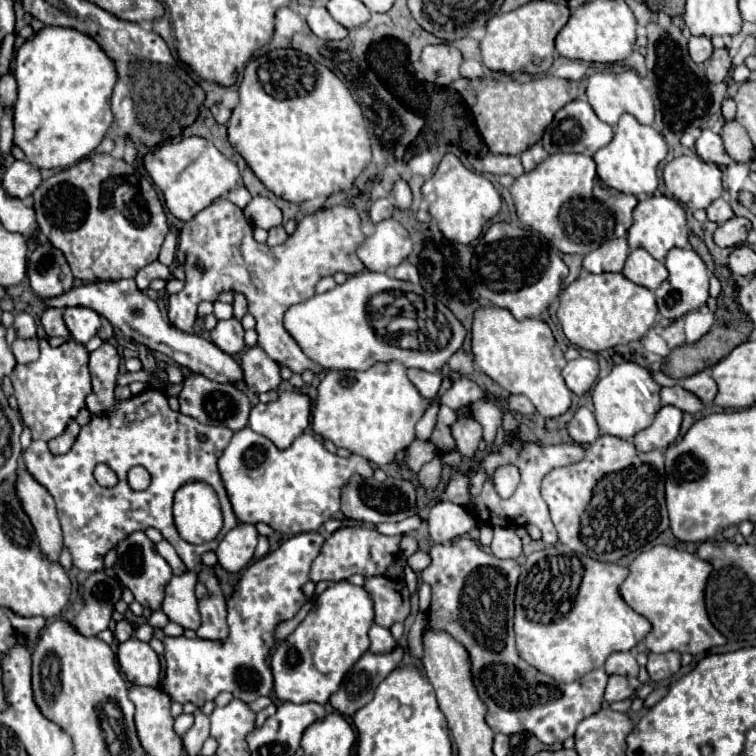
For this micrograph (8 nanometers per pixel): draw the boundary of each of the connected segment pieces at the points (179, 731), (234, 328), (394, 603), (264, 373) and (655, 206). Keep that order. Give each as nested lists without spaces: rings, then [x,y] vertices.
[[[182,713],[182,715],[178,715],[178,717],[176,717],[174,731],[176,731],[176,735],[178,735],[178,737],[184,737],[184,733],[186,733],[192,725],[194,725],[194,717],[192,717],[192,715]]]
[[[236,319],[218,321],[218,325],[210,331],[210,341],[228,355],[238,355],[246,347],[244,329],[242,329],[240,321],[236,321]]]
[[[366,577],[364,589],[374,599],[376,623],[390,629],[394,623],[402,623],[410,613],[410,603],[404,601],[396,581],[388,577]]]
[[[250,347],[242,355],[242,371],[246,387],[254,389],[256,393],[274,391],[280,385],[280,367],[260,349]]]
[[[650,195],[648,199],[640,201],[632,213],[632,227],[626,233],[628,245],[630,249],[646,249],[654,259],[662,261],[666,259],[666,253],[672,247],[686,247],[688,245],[688,223],[686,223],[686,215],[684,209],[670,197],[664,195]]]

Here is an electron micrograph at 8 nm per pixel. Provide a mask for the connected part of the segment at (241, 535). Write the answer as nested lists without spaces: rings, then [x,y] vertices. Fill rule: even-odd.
[[[238,525],[226,533],[216,549],[218,563],[228,573],[240,573],[254,555],[258,545],[258,531],[254,525]]]

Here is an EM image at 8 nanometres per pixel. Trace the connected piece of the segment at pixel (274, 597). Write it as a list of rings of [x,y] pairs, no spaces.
[[[300,533],[282,543],[276,551],[268,553],[266,557],[254,561],[250,567],[244,569],[244,575],[238,583],[238,589],[228,601],[228,625],[230,635],[224,641],[204,641],[204,639],[186,639],[186,637],[164,637],[164,649],[166,649],[166,681],[164,691],[180,703],[194,703],[196,707],[202,707],[206,701],[212,701],[218,693],[230,691],[240,701],[254,701],[258,697],[266,697],[272,691],[272,671],[266,663],[268,651],[274,645],[274,627],[280,621],[292,619],[298,609],[306,603],[306,597],[302,593],[302,585],[310,579],[310,567],[312,561],[320,555],[320,549],[324,545],[326,537],[320,533]]]

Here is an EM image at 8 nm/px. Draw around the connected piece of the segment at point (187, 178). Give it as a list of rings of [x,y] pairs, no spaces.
[[[184,137],[178,143],[160,145],[156,151],[146,153],[142,163],[152,183],[164,193],[168,211],[180,221],[190,221],[198,211],[240,183],[238,167],[204,137]]]

